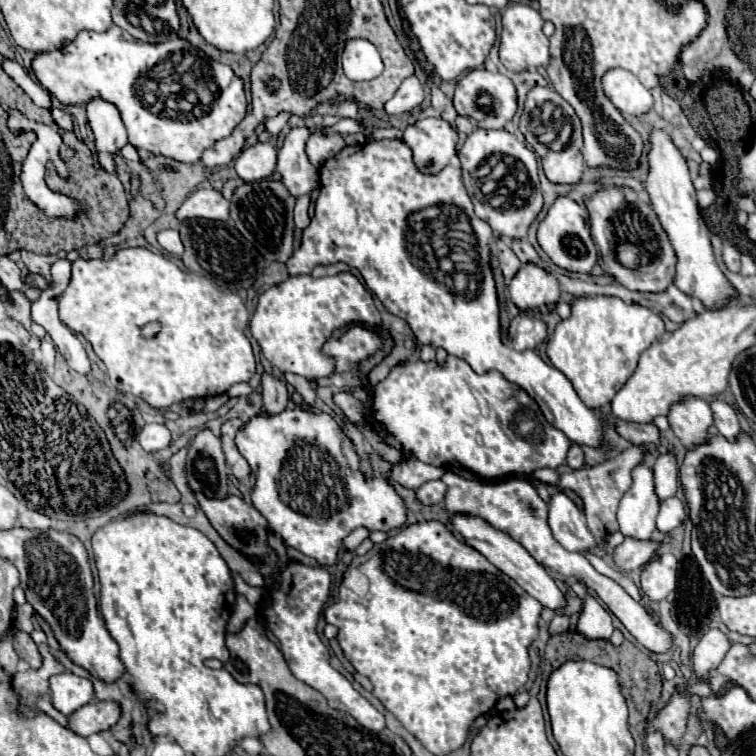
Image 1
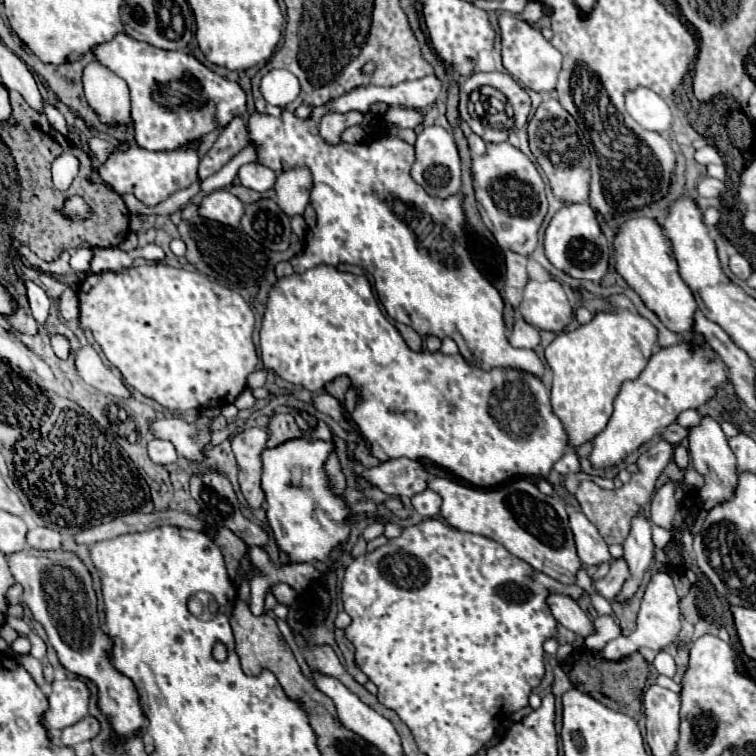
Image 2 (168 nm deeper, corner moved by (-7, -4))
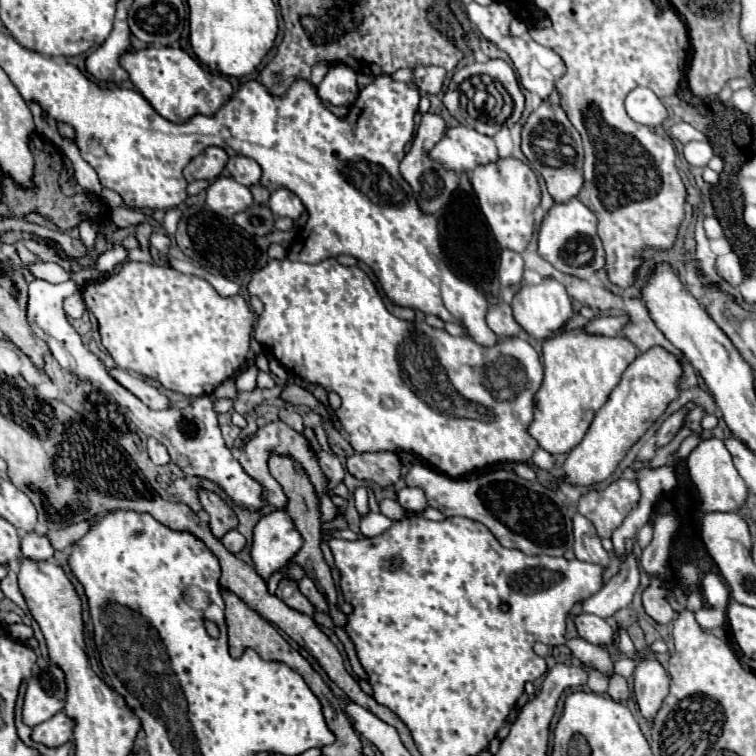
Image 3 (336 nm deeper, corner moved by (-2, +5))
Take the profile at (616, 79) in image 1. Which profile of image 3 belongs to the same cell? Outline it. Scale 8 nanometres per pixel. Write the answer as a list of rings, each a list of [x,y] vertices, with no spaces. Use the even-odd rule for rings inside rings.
[[[636,87],[626,97],[626,111],[628,115],[642,125],[660,127],[668,117],[668,111],[660,97],[648,87]]]

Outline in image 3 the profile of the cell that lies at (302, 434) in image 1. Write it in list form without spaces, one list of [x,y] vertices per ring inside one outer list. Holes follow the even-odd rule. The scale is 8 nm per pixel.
[[[286,509],[264,515],[254,527],[252,559],[262,579],[284,567],[304,545],[300,531]]]

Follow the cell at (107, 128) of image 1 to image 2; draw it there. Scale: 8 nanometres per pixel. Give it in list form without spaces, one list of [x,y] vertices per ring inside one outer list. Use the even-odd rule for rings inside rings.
[[[89,62],[83,70],[83,88],[91,108],[105,124],[127,124],[131,118],[129,88],[123,78],[99,62]]]

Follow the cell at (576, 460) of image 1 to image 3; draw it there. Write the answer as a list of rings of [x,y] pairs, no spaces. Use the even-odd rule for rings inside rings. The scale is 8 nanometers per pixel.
[[[536,449],[534,457],[532,457],[532,463],[534,463],[534,465],[538,465],[540,469],[550,471],[550,469],[554,467],[554,455],[552,455],[552,453],[548,453],[548,451],[544,451],[544,449]]]

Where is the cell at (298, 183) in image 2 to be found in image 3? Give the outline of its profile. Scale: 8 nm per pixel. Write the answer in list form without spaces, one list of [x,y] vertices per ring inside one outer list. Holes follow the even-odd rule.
[[[278,187],[270,193],[270,201],[268,201],[270,209],[280,215],[280,217],[290,217],[290,219],[298,219],[300,213],[304,211],[304,205],[302,201],[298,199],[296,193],[284,189],[284,187]]]

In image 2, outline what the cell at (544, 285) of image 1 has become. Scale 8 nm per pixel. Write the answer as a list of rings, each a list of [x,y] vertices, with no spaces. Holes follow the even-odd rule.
[[[529,280],[523,290],[519,312],[525,322],[545,332],[563,332],[573,320],[573,308],[567,300],[567,292],[557,280]]]

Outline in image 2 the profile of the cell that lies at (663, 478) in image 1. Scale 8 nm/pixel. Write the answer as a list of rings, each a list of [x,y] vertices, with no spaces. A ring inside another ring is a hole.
[[[667,480],[659,488],[659,492],[653,496],[653,500],[651,500],[651,522],[655,526],[667,528],[667,530],[673,528],[673,520],[675,520],[675,514],[679,510],[679,504],[677,504],[673,492],[675,492],[675,484],[673,484],[673,480]]]

